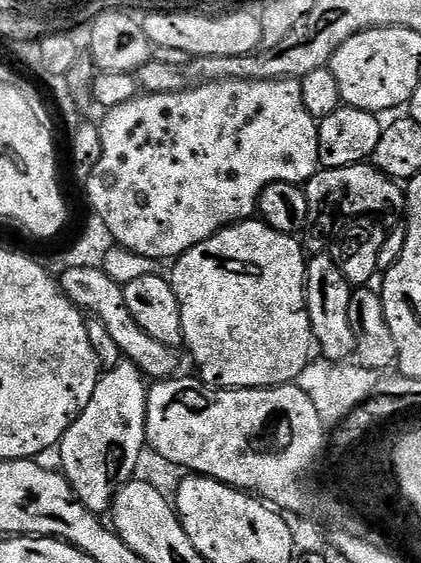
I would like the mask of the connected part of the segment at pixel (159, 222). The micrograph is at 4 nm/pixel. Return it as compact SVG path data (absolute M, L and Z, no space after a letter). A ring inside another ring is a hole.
M218 80L214 84L200 84L197 88L186 88L182 92L176 94L139 94L134 96L128 102L124 102L124 106L116 106L115 108L105 109L103 120L100 120L100 162L96 162L96 166L92 170L90 176L85 177L86 196L90 199L93 215L99 216L104 220L108 230L110 231L111 241L119 248L127 248L130 252L140 254L144 258L152 258L159 262L177 261L179 256L183 256L188 250L192 250L196 246L200 246L200 242L204 242L208 238L212 238L220 231L221 228L228 228L231 224L239 223L243 220L249 220L255 215L258 207L258 195L264 191L270 184L276 182L284 182L285 184L305 185L306 181L313 178L314 173L320 168L318 163L318 125L319 121L312 118L312 114L308 114L308 110L304 110L304 102L302 101L302 86L297 80Z

